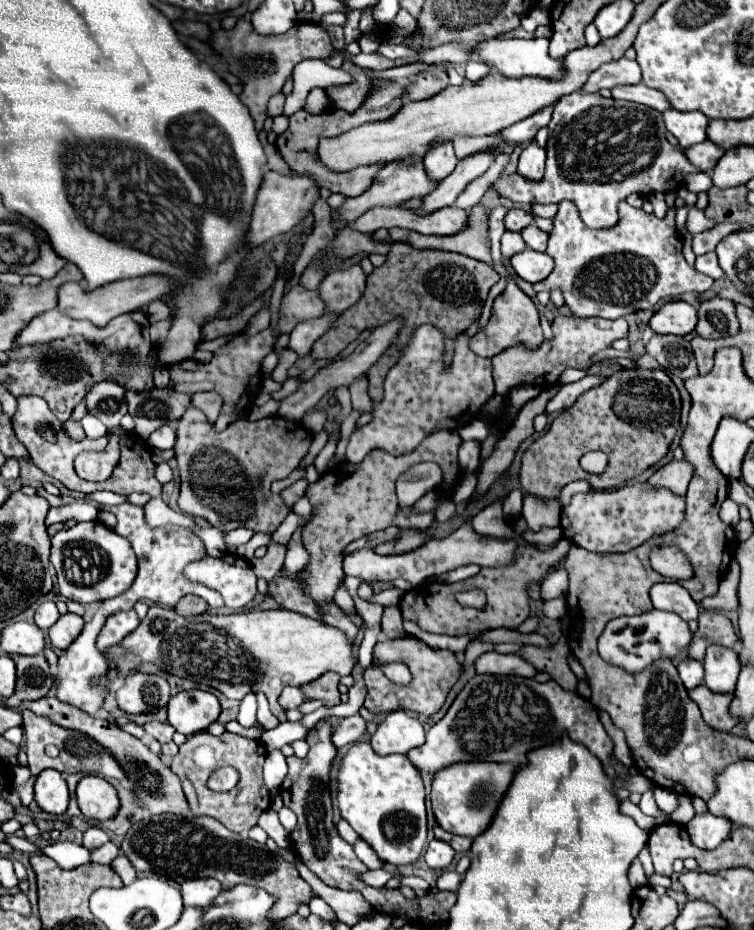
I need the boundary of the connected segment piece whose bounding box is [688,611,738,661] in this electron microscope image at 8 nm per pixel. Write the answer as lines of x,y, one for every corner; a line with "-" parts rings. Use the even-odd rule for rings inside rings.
702,611
698,617
698,631
694,633
692,645
688,647
688,657
702,661
706,647
710,645
722,645
722,647
734,647
738,641
734,627
728,617
724,617
718,611

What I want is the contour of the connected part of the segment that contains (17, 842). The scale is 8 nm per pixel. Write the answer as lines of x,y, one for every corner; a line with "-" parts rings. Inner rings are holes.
16,835
6,837
6,841
8,841
14,849
18,849
18,851
26,851
26,853
34,853
34,851
36,851
36,845
32,845
28,839
20,839
20,837
16,837

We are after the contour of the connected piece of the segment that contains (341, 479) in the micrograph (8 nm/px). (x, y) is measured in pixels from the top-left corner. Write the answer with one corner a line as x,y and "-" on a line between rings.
444,429
444,433
436,433
436,437
428,437
416,453
404,455
404,457
392,457
390,453
382,453
380,449
366,455
362,463
342,463
338,467
338,475
334,481
334,469
328,469
316,483
310,483
306,489
306,499
314,507
314,517
308,525
302,529
302,543
308,551
310,559
302,573
298,575
298,583
304,591
308,591
308,597
312,597
314,603
330,603
334,599
336,589
340,587
340,581
344,579
342,573
342,549
374,531
386,529
390,525
398,525
402,529
426,529
434,521
434,513
420,513
414,515
412,509
400,509
396,499
396,479
408,471
408,467
422,463
422,461
434,461
444,471
444,481
440,489
444,493
452,493
454,485
462,477
462,471
458,467
458,447
462,439
456,431

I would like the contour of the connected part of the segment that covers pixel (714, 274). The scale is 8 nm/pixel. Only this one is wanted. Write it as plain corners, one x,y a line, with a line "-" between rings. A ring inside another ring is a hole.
712,251
712,253
706,253
706,255
702,255
702,257
698,257
698,259
696,259
696,269
698,269
700,273
704,273
704,275
710,275
712,279
724,277
724,271
720,269
718,257
716,257
714,251

